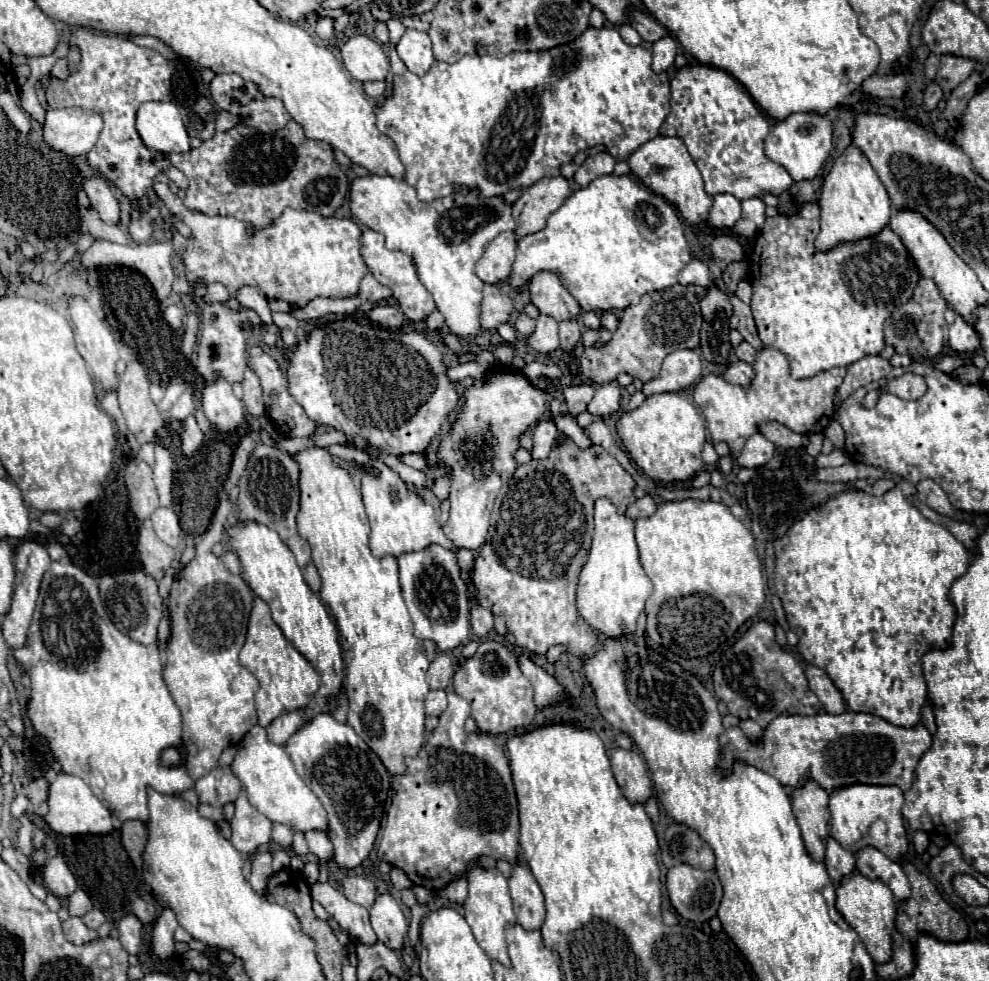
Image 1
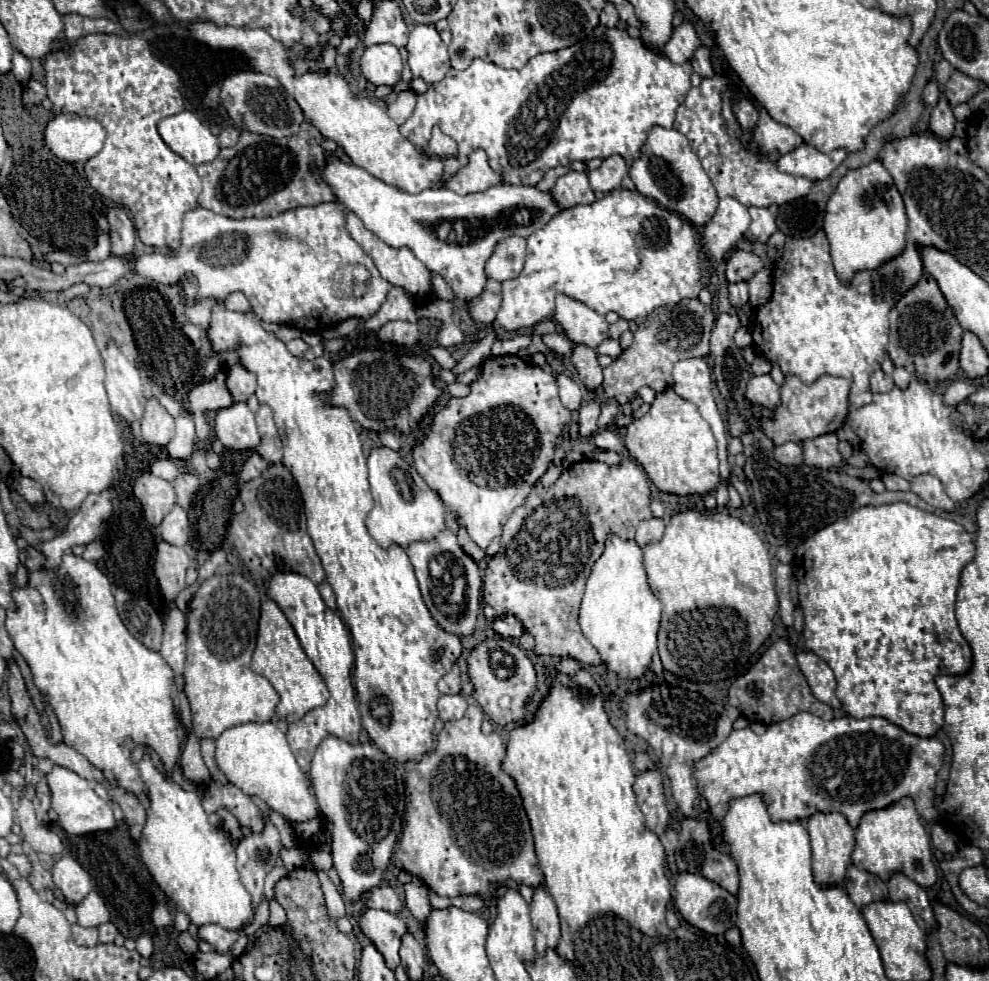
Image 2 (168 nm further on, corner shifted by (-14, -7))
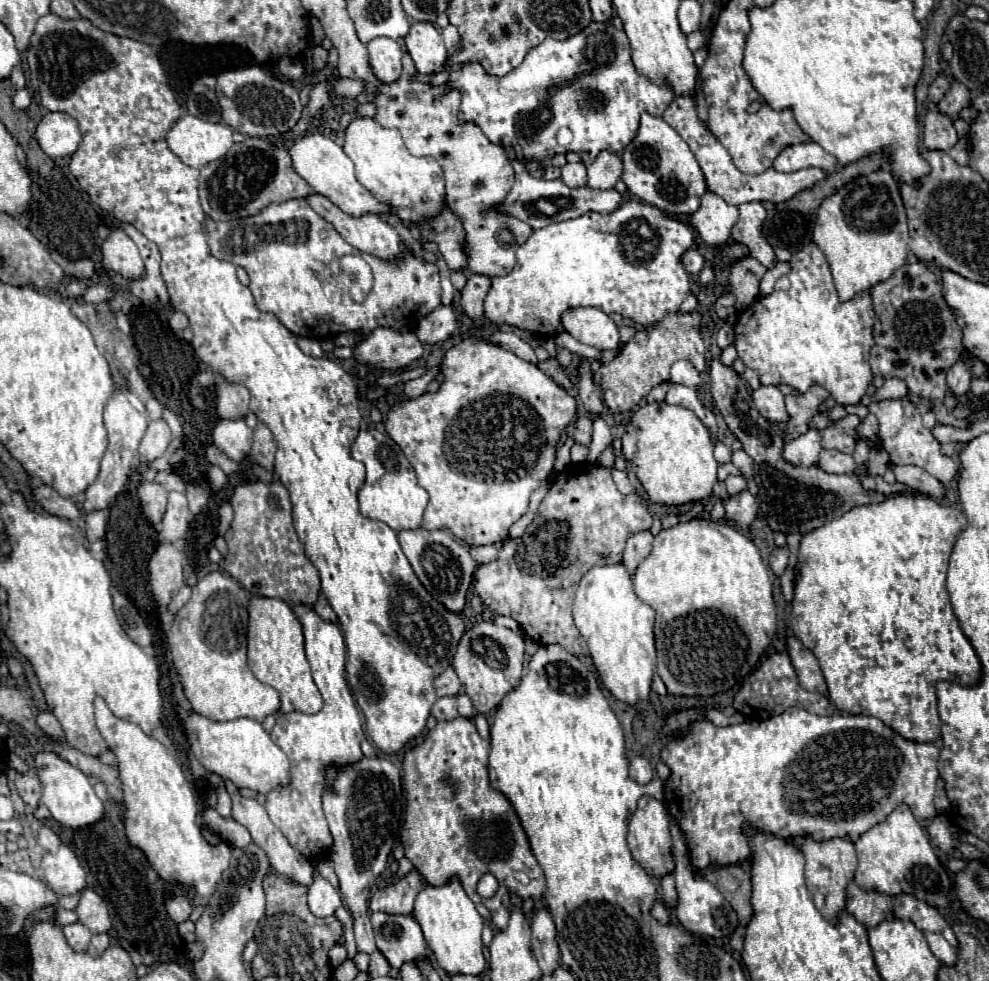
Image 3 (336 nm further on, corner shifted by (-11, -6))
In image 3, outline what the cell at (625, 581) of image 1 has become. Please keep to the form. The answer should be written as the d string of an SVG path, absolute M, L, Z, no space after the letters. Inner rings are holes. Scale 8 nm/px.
M623 563L615 567L593 567L581 579L573 601L573 619L589 645L593 665L609 693L627 705L645 701L655 669L655 611L633 593L633 583Z

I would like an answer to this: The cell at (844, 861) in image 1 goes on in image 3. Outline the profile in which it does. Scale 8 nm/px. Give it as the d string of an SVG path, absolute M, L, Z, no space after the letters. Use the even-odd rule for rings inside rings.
M851 881L847 887L847 913L853 915L867 929L875 927L881 921L893 919L891 897L879 895L877 891L863 891Z

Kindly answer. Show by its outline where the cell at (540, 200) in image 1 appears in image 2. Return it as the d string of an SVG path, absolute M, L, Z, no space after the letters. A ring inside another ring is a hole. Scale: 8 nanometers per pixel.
M570 170L562 178L558 178L558 182L550 190L550 194L560 208L594 202L594 192L588 184L588 176L584 172L574 172L574 170Z

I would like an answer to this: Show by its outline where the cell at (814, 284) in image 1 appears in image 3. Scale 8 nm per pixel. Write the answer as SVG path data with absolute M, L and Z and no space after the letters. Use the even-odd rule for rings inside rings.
M815 243L803 247L791 257L793 269L783 275L773 293L759 297L751 307L739 313L733 325L733 345L737 349L739 359L745 367L753 369L763 385L791 385L799 393L805 393L811 385L821 385L829 391L829 395L841 405L857 405L865 395L869 383L873 381L871 367L867 363L867 355L871 351L871 323L873 323L873 307L871 293L859 293L851 301L841 303L837 299L837 291L833 287L829 263L825 255L819 251Z

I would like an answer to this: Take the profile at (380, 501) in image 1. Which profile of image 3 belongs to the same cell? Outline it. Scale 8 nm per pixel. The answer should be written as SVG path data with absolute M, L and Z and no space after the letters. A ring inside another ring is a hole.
M359 431L351 445L351 457L363 461L367 475L359 489L359 509L363 517L387 523L391 529L417 529L421 527L423 511L427 507L427 491L417 485L417 477L399 445L383 431Z

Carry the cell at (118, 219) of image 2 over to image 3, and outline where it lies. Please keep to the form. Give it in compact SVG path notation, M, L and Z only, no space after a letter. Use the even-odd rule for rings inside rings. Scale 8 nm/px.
M115 227L111 235L105 239L101 251L103 251L103 269L121 273L125 279L139 279L143 275L145 267L139 249L119 227Z

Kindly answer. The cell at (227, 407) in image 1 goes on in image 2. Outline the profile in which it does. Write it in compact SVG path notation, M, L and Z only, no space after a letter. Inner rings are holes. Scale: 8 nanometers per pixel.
M234 402L232 406L218 410L214 420L214 432L226 448L246 450L258 448L260 444L254 412L246 406L246 402Z

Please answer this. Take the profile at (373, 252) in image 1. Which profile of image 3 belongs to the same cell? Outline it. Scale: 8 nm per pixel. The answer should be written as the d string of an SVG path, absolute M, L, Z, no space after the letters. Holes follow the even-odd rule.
M317 193L309 195L309 197L307 197L307 203L309 203L325 221L329 221L349 245L353 245L353 247L359 249L361 253L371 253L371 255L375 255L375 257L379 257L379 259L391 259L391 257L401 255L401 237L399 237L399 233L397 233L389 223L381 221L379 215L373 215L373 213L363 213L363 215L359 215L359 217L347 215L347 213L343 213L337 205L333 205L327 197L317 195Z

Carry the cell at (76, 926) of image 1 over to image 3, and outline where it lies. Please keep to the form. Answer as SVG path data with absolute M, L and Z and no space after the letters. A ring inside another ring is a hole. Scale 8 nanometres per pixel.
M81 923L65 925L63 935L65 935L65 939L67 939L67 943L71 945L73 951L87 951L87 947L91 943L91 937L93 937L91 931Z

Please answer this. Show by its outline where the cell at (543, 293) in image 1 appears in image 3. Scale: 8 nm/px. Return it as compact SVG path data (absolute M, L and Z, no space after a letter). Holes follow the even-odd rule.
M579 307L563 313L561 325L577 341L591 345L599 351L619 351L623 347L619 337L619 327L609 315L595 307Z

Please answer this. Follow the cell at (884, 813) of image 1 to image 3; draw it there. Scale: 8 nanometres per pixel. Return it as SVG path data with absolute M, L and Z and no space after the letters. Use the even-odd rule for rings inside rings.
M899 805L883 823L871 827L855 843L859 865L855 871L855 883L865 891L879 891L885 895L915 895L919 901L925 901L931 907L949 907L949 889L951 881L935 855L924 828L919 825L907 805Z

